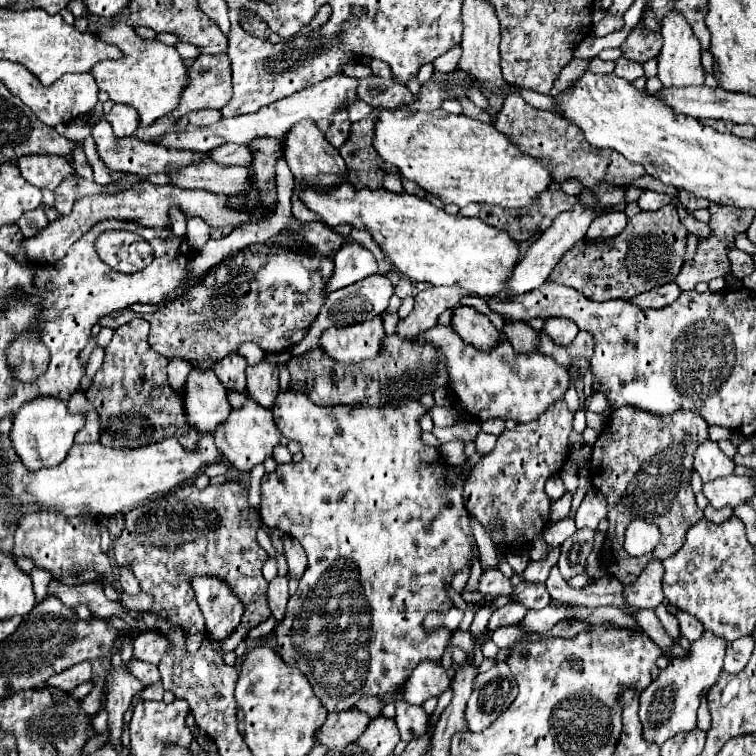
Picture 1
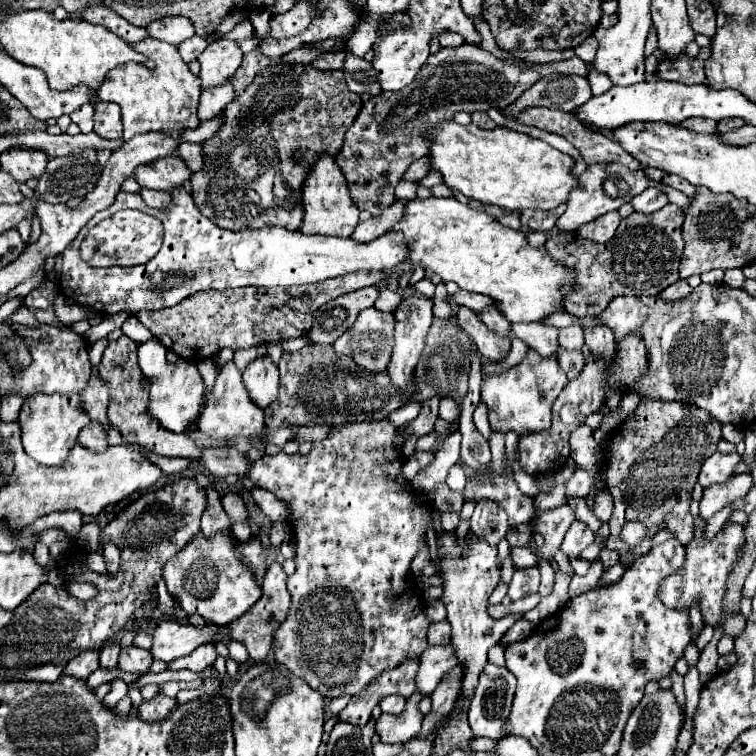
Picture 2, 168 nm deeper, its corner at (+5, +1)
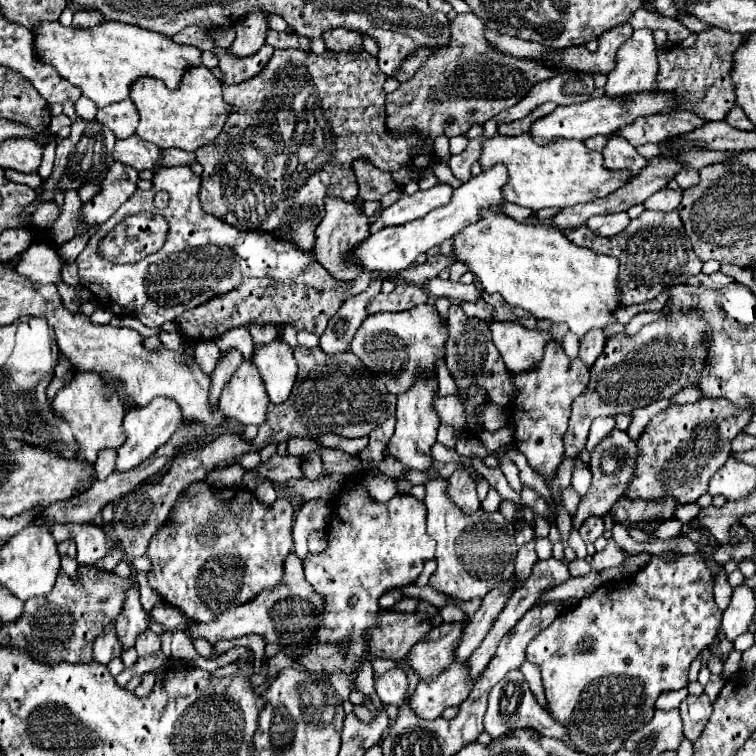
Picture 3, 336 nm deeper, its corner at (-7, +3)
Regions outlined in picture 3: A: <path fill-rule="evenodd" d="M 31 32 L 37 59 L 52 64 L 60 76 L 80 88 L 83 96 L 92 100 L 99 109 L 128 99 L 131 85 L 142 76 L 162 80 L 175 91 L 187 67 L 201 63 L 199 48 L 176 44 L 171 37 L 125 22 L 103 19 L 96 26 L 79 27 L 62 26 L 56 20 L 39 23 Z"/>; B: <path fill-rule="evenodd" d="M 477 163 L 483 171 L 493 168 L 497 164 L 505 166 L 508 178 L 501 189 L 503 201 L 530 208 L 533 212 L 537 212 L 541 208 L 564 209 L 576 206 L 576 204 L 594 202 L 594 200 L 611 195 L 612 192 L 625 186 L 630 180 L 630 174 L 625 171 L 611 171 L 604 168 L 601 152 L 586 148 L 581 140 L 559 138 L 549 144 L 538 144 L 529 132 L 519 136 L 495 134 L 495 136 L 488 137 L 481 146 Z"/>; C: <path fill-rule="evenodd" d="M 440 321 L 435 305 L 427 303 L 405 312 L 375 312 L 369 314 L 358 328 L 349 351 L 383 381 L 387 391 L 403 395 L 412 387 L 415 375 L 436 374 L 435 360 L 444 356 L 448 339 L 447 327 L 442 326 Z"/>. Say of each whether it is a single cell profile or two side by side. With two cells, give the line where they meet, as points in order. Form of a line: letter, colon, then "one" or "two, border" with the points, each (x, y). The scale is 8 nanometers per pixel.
A: one
B: one
C: one

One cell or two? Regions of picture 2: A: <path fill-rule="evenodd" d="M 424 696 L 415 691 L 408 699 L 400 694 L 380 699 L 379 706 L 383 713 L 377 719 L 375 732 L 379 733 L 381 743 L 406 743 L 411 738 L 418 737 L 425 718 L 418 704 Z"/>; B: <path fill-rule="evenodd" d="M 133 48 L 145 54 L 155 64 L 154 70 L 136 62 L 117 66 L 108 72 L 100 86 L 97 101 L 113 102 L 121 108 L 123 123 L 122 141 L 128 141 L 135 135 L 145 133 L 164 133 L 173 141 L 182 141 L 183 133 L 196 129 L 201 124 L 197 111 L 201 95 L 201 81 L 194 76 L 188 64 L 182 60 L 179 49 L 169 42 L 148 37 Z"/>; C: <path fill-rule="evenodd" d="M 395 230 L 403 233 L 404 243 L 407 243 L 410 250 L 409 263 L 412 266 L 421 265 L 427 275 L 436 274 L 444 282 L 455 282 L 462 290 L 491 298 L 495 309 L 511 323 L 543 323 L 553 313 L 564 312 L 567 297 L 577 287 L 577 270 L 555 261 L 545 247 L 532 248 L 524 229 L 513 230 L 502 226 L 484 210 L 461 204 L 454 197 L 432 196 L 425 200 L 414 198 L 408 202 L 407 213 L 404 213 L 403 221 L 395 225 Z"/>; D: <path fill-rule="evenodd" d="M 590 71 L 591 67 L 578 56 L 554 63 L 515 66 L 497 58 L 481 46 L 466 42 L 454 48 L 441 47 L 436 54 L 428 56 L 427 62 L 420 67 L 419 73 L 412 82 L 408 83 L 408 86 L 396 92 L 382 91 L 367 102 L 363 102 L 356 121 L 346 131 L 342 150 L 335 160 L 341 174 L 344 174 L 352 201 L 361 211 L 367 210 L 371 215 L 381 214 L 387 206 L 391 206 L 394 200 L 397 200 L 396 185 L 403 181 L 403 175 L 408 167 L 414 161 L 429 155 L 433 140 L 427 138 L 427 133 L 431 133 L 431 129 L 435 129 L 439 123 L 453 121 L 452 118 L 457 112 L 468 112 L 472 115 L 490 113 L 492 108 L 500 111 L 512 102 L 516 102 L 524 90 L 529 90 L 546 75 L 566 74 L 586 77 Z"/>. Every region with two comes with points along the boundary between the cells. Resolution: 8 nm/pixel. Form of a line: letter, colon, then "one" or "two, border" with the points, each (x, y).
A: two, border (406, 698), (403, 708), (398, 713), (383, 713)
B: one
C: one
D: one

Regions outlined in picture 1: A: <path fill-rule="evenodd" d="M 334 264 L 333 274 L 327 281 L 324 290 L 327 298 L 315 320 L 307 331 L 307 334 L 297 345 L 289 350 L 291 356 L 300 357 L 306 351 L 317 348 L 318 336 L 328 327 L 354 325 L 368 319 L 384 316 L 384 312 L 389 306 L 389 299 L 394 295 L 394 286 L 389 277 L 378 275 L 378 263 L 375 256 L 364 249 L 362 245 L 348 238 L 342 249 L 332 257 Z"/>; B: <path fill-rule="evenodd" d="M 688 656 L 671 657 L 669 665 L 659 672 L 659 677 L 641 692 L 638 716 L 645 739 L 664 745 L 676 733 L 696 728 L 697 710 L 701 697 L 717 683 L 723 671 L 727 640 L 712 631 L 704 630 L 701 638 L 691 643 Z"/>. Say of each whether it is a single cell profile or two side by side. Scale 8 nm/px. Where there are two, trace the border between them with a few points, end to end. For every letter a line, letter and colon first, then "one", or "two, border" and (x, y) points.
A: two, border (376, 274), (369, 274), (327, 294)
B: one

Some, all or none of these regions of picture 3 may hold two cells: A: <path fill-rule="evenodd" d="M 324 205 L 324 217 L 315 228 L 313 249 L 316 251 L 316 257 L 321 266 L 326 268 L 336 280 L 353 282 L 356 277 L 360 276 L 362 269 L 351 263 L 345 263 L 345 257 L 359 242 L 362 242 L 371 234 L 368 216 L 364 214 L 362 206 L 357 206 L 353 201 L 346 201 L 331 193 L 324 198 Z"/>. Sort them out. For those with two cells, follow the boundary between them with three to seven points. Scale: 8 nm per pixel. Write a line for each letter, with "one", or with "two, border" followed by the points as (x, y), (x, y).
A: one

